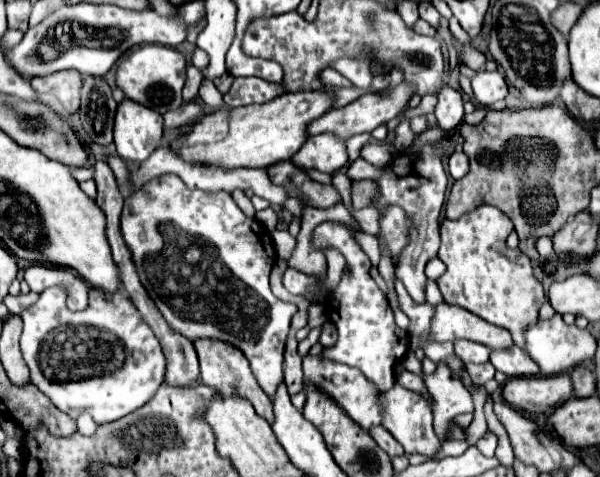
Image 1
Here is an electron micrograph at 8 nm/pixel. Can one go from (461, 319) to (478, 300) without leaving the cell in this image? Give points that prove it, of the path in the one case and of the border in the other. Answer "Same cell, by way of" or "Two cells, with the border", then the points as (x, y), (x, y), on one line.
Two cells, with the border (445, 302), (462, 307), (462, 309), (467, 309), (470, 313), (484, 319), (484, 321), (507, 329), (512, 334), (515, 344)

